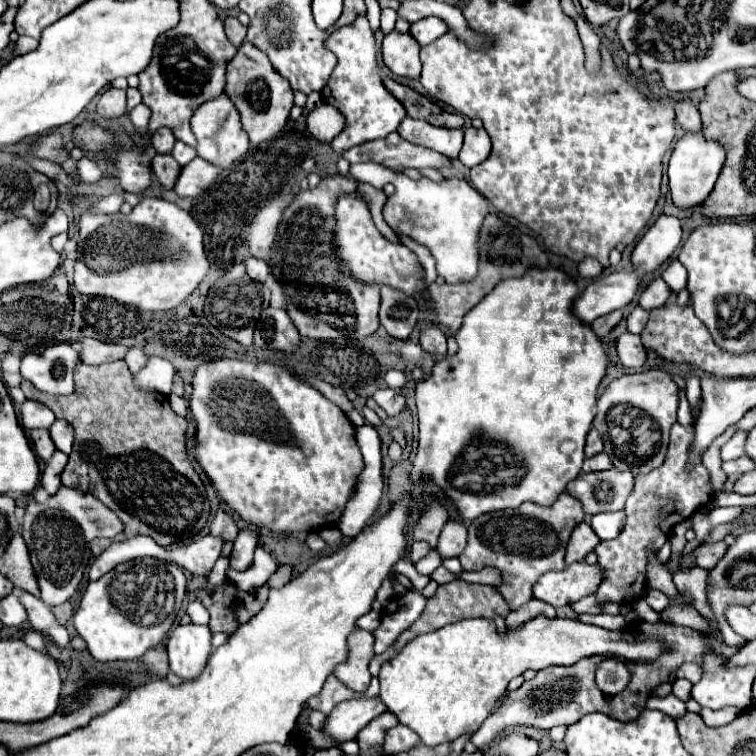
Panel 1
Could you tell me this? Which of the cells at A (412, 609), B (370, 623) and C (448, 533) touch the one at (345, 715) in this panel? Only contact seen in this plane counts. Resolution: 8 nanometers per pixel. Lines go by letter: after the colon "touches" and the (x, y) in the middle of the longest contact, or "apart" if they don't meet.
A: apart
B: apart
C: apart

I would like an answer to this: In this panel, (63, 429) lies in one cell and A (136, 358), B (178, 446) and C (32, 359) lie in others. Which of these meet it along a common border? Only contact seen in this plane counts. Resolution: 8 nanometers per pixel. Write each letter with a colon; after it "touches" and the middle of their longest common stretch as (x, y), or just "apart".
A: apart
B: touches (73, 432)
C: apart

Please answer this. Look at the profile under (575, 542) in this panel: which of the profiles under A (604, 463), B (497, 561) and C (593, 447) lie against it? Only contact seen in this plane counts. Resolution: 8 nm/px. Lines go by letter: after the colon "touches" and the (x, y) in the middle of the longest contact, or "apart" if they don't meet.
A: apart
B: touches (568, 540)
C: apart

